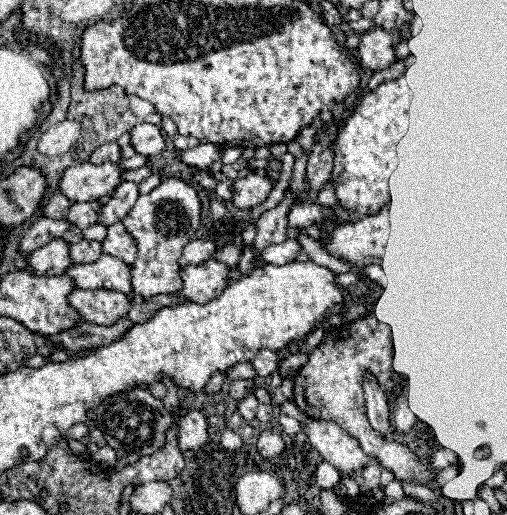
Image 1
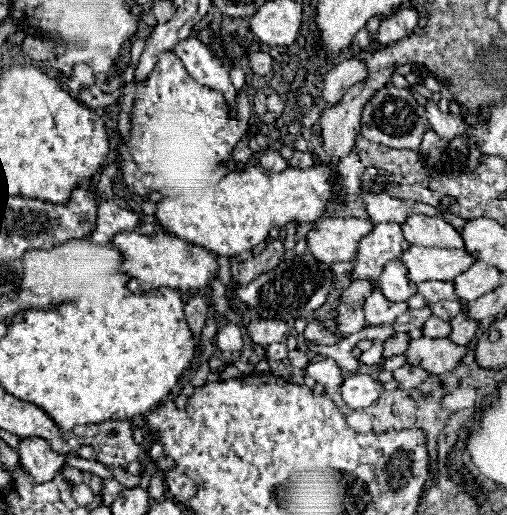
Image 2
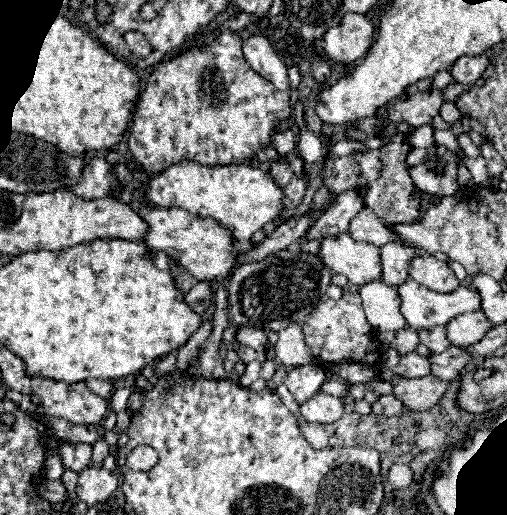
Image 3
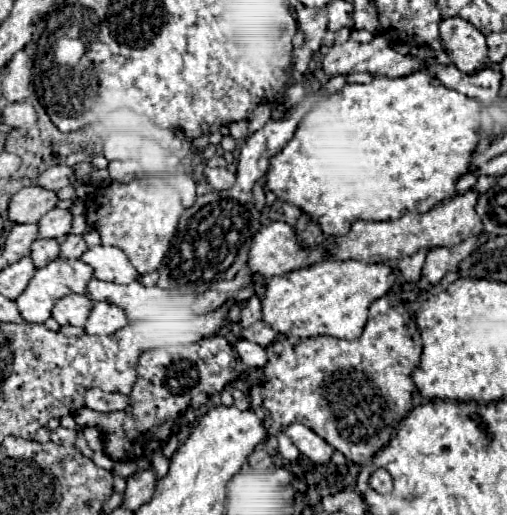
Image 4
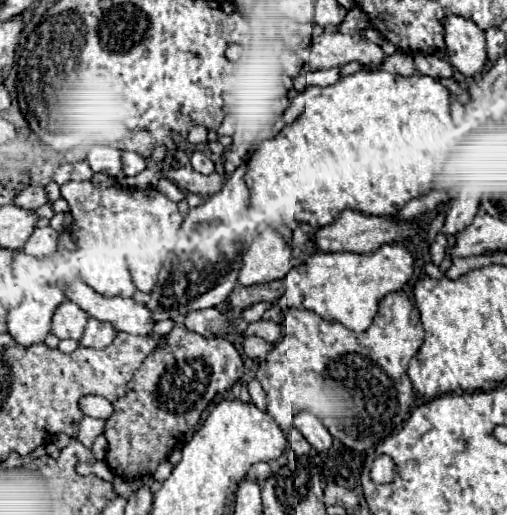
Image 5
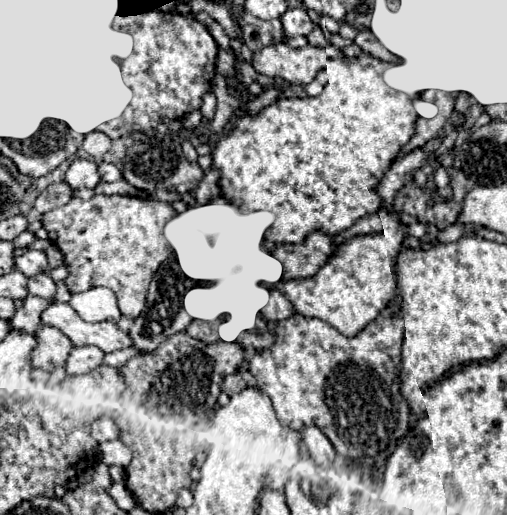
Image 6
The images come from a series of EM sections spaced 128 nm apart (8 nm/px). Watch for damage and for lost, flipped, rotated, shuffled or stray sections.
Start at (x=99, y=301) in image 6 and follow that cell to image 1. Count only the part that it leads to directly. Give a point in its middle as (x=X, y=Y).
(x=118, y=243)

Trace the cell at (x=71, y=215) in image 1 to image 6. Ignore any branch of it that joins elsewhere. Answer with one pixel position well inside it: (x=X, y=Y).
(x=32, y=263)

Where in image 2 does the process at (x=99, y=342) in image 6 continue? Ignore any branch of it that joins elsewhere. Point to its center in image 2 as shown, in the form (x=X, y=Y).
(x=335, y=239)

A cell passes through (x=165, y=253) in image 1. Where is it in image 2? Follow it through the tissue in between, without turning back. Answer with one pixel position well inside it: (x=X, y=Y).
(x=385, y=243)

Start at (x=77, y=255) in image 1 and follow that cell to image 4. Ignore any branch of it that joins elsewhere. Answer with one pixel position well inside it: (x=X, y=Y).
(x=43, y=251)

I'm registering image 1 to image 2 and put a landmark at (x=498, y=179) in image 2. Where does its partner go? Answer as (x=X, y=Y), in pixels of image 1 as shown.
(x=12, y=369)

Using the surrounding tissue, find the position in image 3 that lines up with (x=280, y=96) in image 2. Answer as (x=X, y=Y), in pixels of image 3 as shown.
(x=327, y=112)

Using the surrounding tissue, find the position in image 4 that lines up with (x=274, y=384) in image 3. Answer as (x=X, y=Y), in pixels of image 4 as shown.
(x=187, y=148)

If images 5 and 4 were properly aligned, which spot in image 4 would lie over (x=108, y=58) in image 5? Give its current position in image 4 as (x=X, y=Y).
(x=114, y=46)

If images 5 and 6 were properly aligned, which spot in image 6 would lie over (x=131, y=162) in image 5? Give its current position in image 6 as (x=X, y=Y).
(x=120, y=173)

